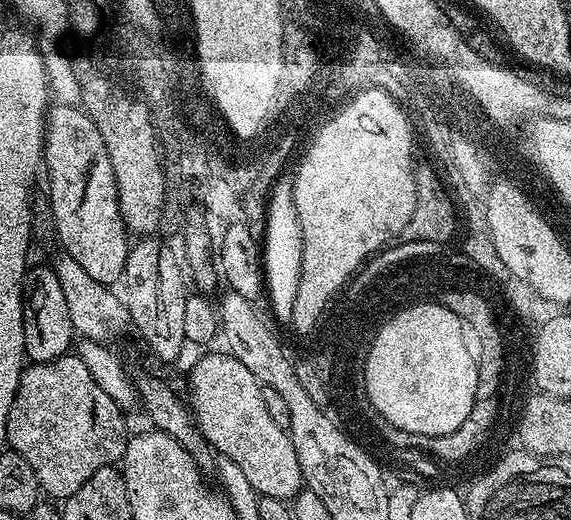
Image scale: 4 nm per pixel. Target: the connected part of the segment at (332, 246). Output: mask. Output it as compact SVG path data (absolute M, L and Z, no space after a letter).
M363 88L352 99L345 101L343 106L346 112L333 121L331 128L325 129L315 151L299 161L296 166L297 177L292 178L295 211L303 239L299 295L295 295L291 322L294 334L313 325L317 308L325 305L325 297L330 297L333 289L341 286L341 281L347 280L347 274L355 271L356 265L363 263L365 256L371 255L371 251L376 249L385 249L390 242L404 234L417 202L413 129L401 110L404 108L382 88Z

